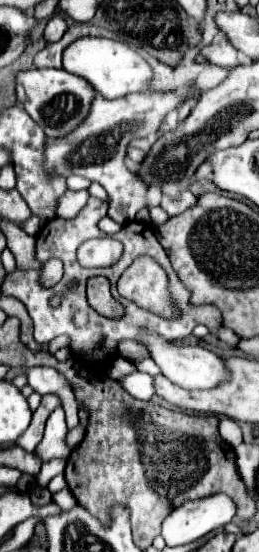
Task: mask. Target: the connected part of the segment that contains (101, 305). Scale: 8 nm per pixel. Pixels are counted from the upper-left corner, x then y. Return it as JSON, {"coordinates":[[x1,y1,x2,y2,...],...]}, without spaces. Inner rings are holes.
{"coordinates":[[93,278,91,280,91,292,89,292,89,304,107,318,121,318,125,314,123,304,119,304,111,292,109,292,109,280,107,278]]}

